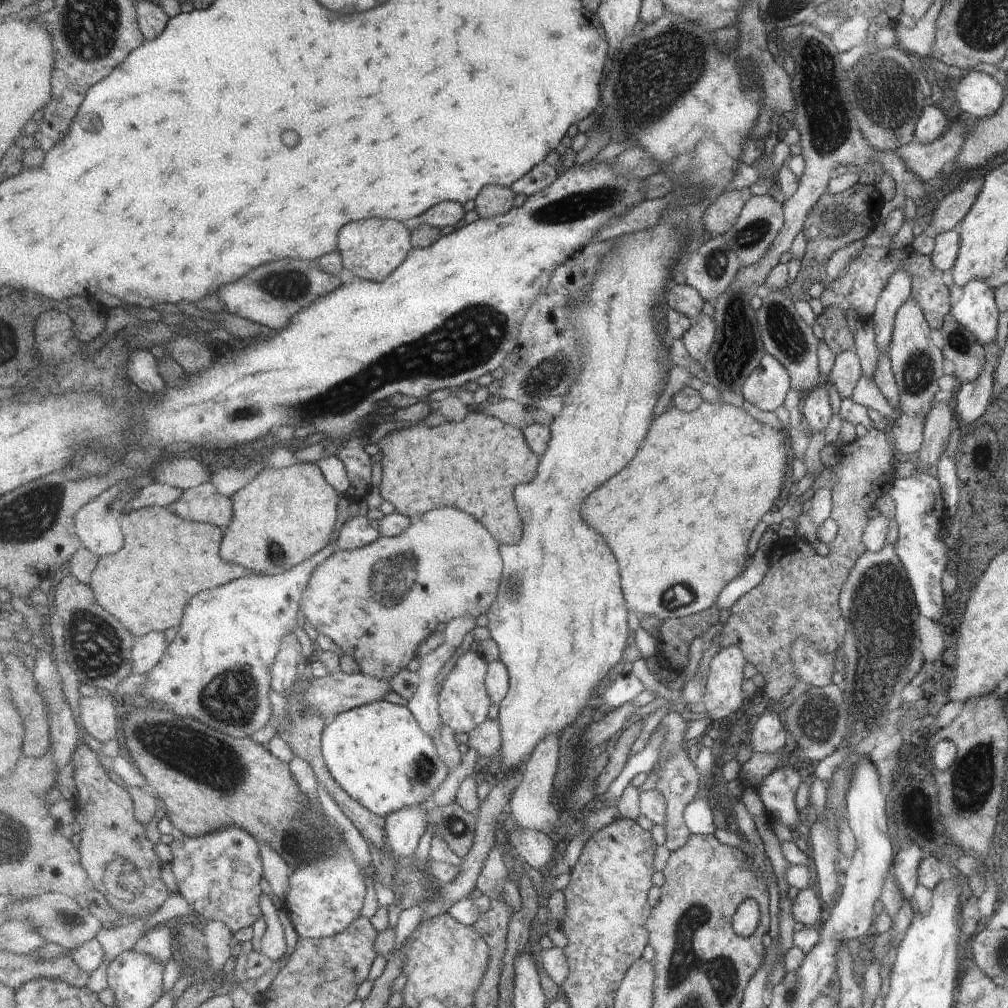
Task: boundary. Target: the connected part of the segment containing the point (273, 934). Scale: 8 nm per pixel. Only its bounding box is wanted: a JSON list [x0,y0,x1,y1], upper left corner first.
[260,895,287,961]

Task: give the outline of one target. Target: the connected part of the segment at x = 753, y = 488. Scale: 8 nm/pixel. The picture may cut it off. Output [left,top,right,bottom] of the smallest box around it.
[583,402,788,621]

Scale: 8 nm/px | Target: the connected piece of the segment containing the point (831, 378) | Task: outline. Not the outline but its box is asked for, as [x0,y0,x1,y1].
[825,351,861,399]

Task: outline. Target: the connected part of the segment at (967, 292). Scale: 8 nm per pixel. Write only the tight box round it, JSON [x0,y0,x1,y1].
[949,280,997,346]

